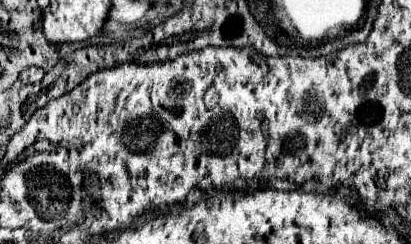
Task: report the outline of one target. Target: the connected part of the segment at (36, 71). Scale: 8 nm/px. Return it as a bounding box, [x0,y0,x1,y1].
[19,68,45,84]

